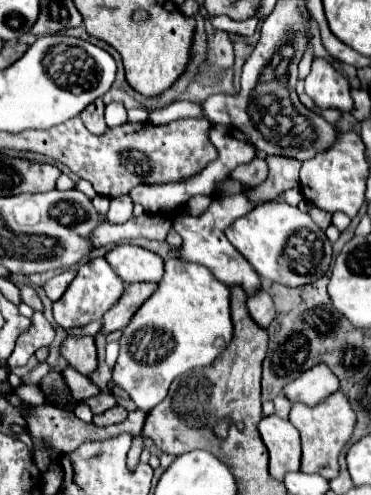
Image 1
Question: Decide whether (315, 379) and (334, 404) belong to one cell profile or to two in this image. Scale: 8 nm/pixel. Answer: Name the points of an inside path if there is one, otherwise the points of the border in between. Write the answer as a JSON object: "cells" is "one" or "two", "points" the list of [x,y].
{"cells":"two","points":[[293,403],[303,402],[308,406],[315,406],[339,389]]}

